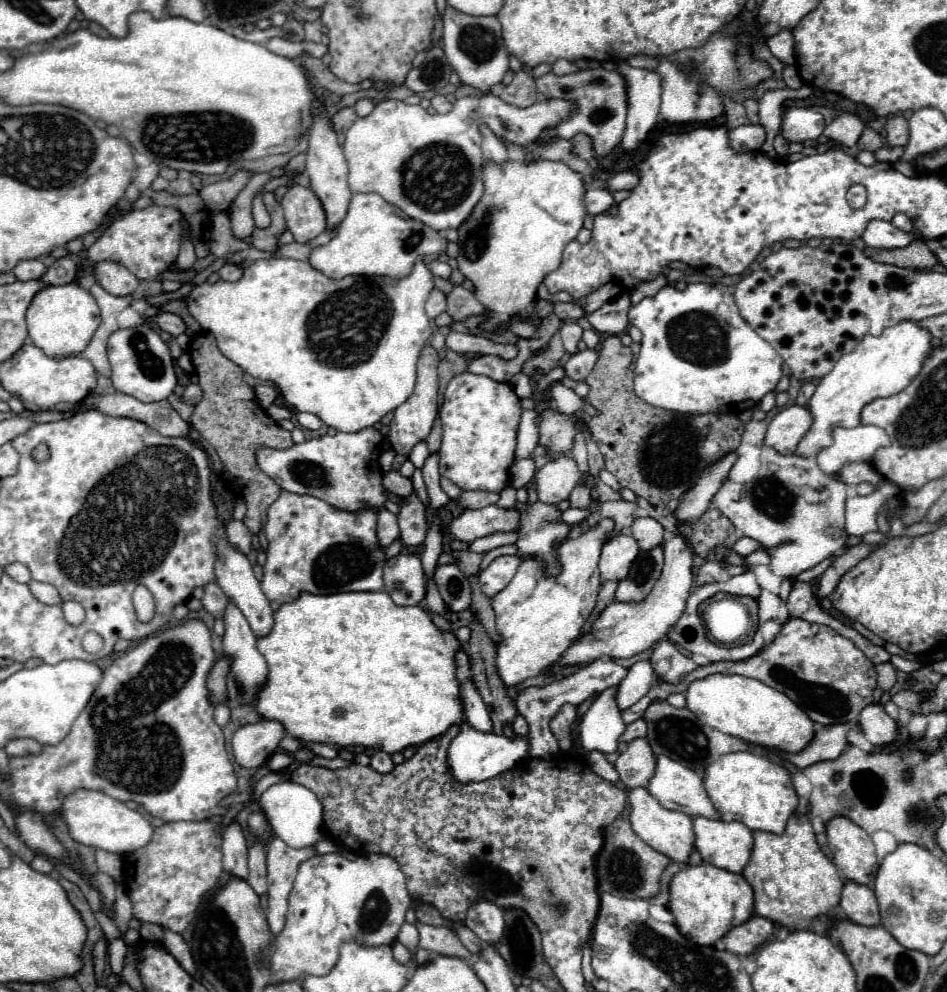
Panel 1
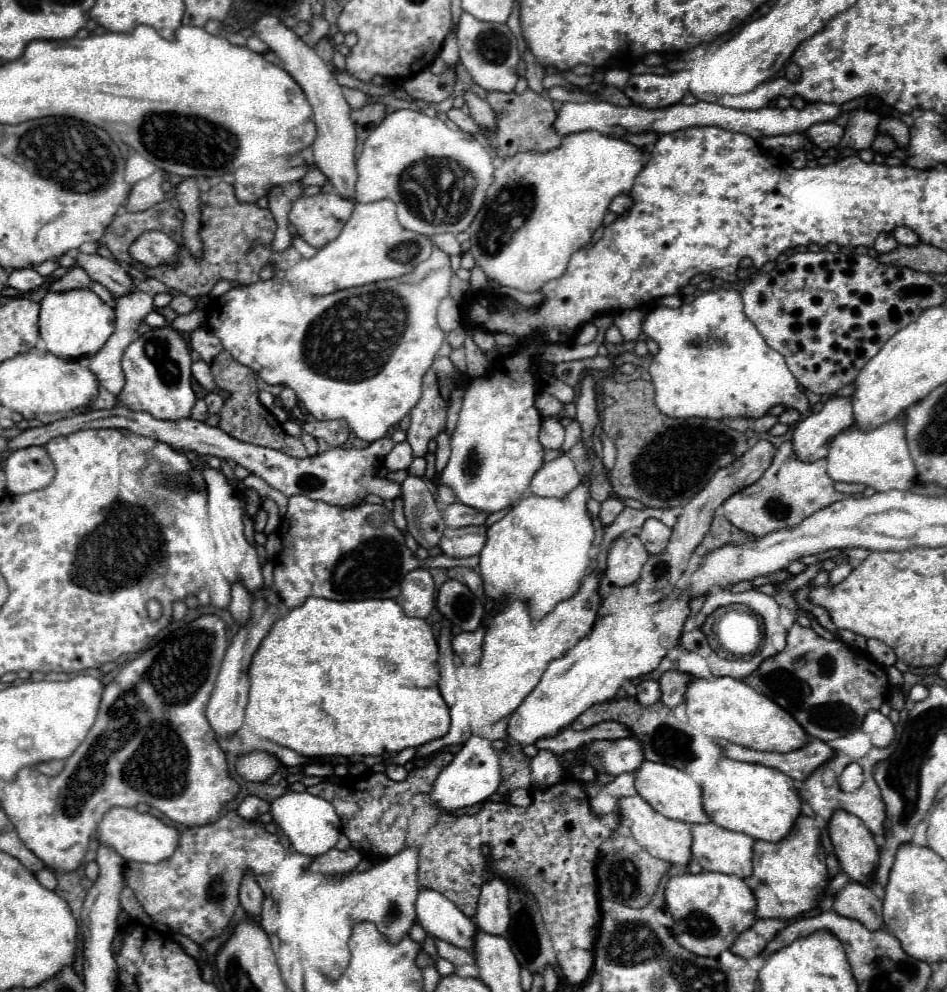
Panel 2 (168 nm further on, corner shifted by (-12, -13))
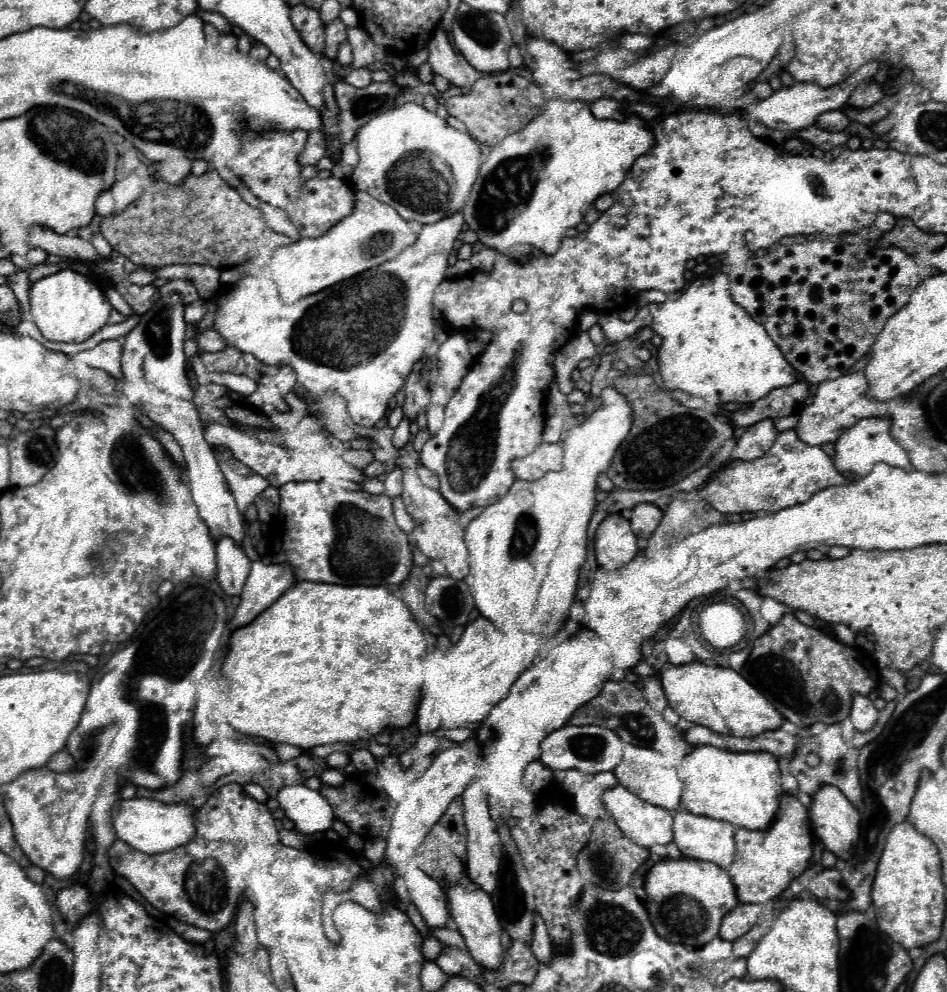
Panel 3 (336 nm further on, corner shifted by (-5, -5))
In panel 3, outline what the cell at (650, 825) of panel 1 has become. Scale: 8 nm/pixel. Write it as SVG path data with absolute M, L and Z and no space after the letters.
M616 785L616 787L608 789L602 795L602 801L604 801L606 809L612 813L616 825L620 827L620 831L628 839L632 839L636 845L650 849L652 845L666 845L666 843L672 841L672 813L670 811L642 801L640 797L636 797L634 793L630 793L622 785Z

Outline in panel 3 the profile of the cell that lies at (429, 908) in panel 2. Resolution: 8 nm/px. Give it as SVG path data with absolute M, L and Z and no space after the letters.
M406 865L402 869L402 877L406 881L410 899L422 913L426 925L432 929L444 927L448 921L448 901L442 885L416 865Z

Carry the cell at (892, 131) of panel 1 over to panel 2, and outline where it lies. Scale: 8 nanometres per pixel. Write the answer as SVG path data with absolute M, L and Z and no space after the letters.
M887 117L887 119L883 119L881 125L879 125L879 131L885 133L885 135L891 135L891 137L895 139L897 147L901 147L901 149L905 149L905 147L909 145L909 139L911 139L909 127L907 127L903 121L895 119L895 117Z

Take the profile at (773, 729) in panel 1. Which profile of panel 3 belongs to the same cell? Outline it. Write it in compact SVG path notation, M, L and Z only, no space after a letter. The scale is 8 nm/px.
M692 661L686 665L668 665L660 673L660 683L668 705L682 719L696 725L704 725L720 735L756 737L764 731L778 729L784 721L784 717L768 703L768 699L734 669L712 667L702 661Z

